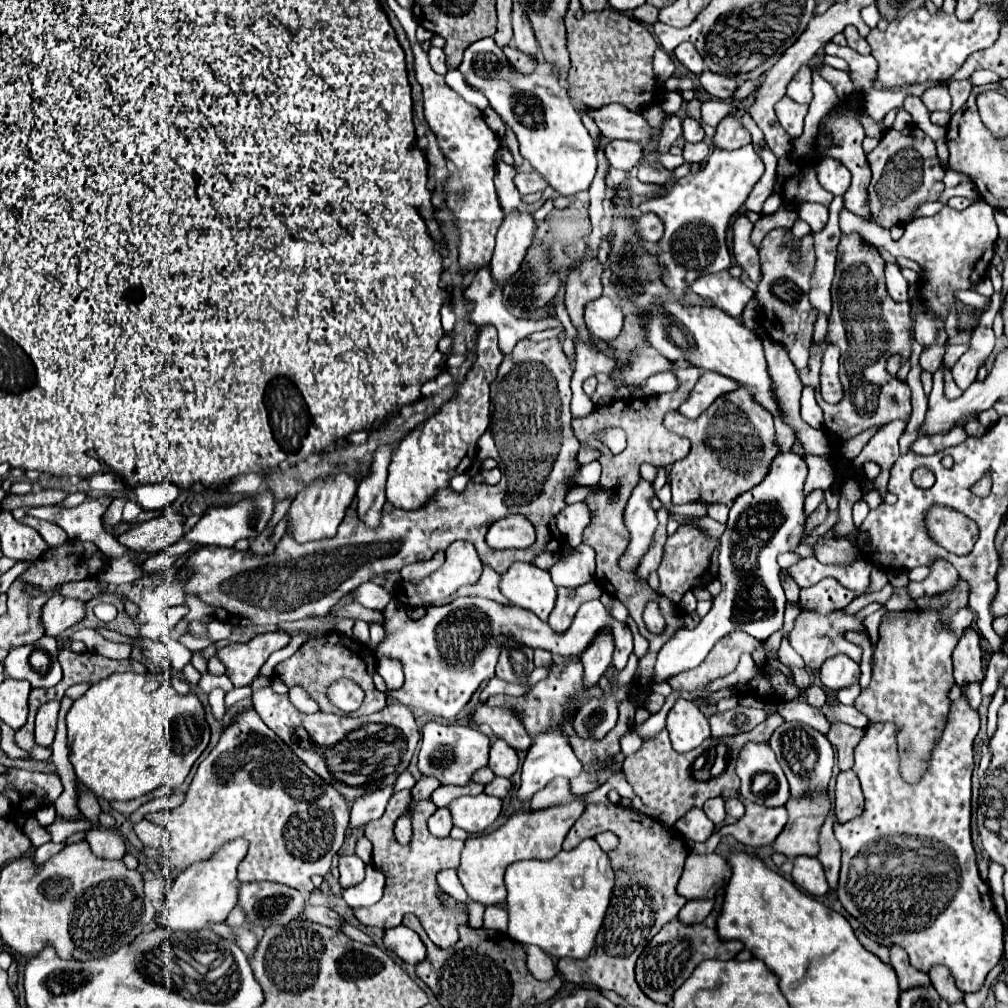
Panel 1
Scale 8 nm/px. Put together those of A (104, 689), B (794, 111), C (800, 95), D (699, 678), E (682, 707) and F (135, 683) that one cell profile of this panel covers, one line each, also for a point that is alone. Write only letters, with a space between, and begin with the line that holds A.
A F
B
C
D
E

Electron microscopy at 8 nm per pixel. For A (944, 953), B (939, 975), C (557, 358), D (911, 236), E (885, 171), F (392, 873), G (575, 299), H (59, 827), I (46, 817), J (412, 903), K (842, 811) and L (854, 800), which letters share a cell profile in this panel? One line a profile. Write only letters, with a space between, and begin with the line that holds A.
A
B
C
D
E
F J
G
H
I
K L

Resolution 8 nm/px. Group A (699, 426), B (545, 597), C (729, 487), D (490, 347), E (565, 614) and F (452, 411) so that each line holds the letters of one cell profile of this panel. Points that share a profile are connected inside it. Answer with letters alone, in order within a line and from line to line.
A C
B
D F
E

